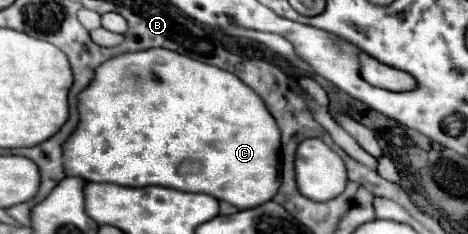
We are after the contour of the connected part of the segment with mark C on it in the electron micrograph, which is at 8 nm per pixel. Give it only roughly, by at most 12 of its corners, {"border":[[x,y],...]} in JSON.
{"border":[[117,55],[79,95],[67,175],[279,191],[279,125],[237,75]]}

